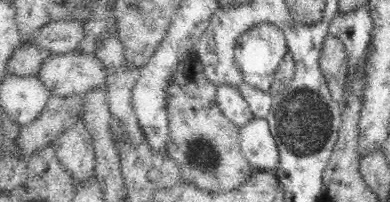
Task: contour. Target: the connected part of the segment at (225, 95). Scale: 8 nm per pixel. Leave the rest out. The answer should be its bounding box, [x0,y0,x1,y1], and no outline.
[216,85,254,127]

